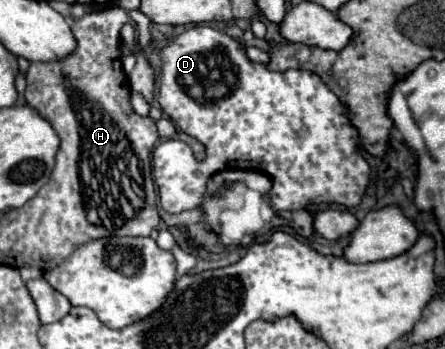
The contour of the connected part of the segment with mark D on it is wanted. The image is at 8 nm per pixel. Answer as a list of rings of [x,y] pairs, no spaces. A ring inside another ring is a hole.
[[[196,25],[162,49],[158,103],[184,133],[206,147],[206,159],[198,163],[202,171],[200,185],[224,169],[260,171],[276,181],[276,191],[268,193],[274,209],[306,209],[310,203],[354,207],[364,195],[370,167],[358,153],[358,133],[350,125],[340,99],[312,71],[270,71],[262,63],[250,61],[244,47],[232,37],[212,27]],[[212,103],[230,103],[232,109],[212,109]]]

